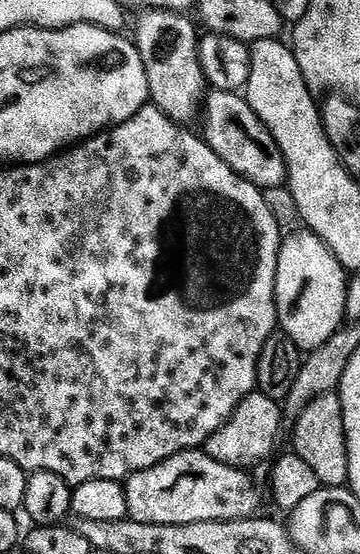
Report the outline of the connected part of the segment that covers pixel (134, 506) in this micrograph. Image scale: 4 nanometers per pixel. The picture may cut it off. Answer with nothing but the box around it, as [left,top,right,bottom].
[124,450,262,526]

